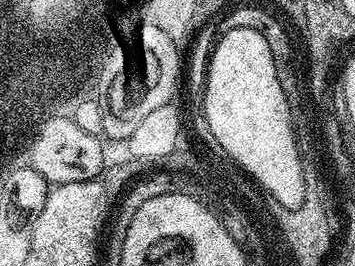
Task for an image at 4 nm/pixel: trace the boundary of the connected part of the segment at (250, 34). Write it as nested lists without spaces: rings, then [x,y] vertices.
[[[228,28],[225,34],[211,47],[216,54],[215,60],[207,60],[212,69],[212,86],[205,92],[208,94],[208,111],[204,114],[208,122],[212,122],[212,130],[216,130],[216,140],[224,142],[224,147],[232,150],[236,158],[240,158],[243,166],[248,166],[251,174],[256,174],[259,182],[264,182],[272,195],[280,198],[285,210],[295,210],[302,204],[304,186],[300,183],[300,166],[296,166],[296,150],[292,150],[292,134],[288,134],[288,110],[284,110],[284,98],[280,98],[280,86],[276,86],[276,74],[272,74],[272,58],[268,54],[268,46],[264,46],[264,38],[252,28]]]

